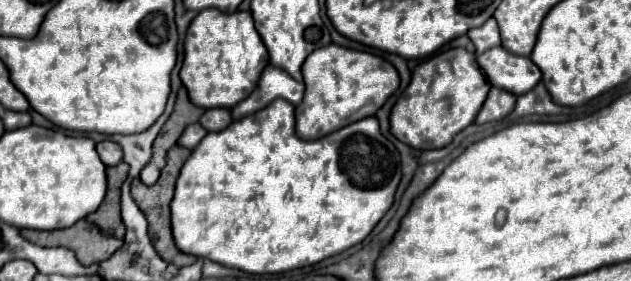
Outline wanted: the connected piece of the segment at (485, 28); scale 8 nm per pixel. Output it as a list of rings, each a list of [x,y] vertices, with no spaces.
[[[490,17],[484,25],[476,27],[476,29],[470,29],[468,31],[468,37],[472,39],[474,47],[476,47],[476,53],[484,53],[496,45],[500,45],[500,33],[498,33],[498,25],[496,25],[496,19]]]

